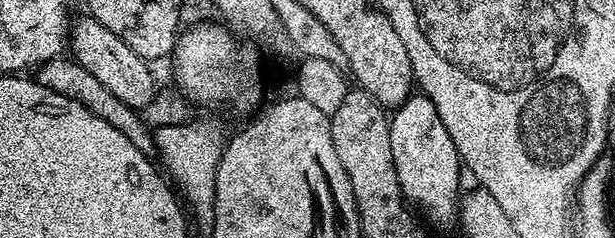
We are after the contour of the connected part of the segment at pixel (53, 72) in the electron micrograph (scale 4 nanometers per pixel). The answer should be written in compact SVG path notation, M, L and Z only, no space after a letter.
M61 57L46 61L40 67L35 68L34 78L46 89L54 93L62 93L62 97L70 97L70 101L78 101L78 105L86 105L90 113L102 117L102 121L108 122L109 125L114 125L114 129L123 133L134 144L134 149L138 149L143 155L155 156L156 143L152 140L154 135L141 117L141 112L137 108L126 105L126 101L121 101L115 93L110 93L110 89L106 89L102 81L97 81L94 73L90 73L90 69L82 69L82 65L75 59Z

